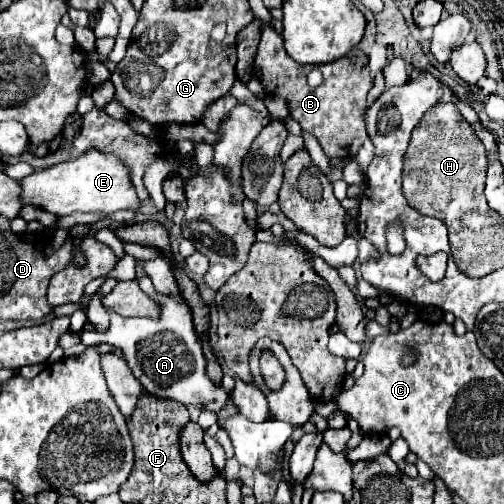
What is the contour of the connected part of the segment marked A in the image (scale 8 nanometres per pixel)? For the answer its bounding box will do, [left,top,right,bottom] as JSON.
[100,276,228,412]

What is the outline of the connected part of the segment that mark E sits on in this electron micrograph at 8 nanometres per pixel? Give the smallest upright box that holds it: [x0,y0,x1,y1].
[20,150,140,216]

